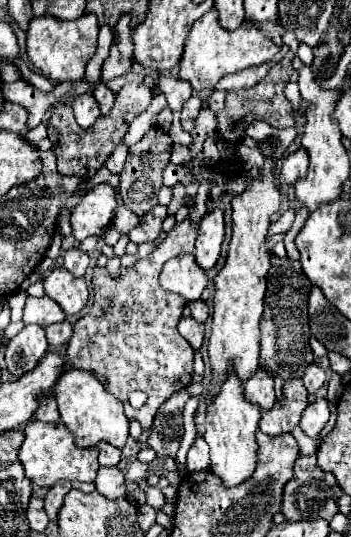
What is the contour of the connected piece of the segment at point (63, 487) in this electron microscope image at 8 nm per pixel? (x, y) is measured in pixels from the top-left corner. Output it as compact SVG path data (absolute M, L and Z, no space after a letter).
M59 481L59 483L55 483L47 491L47 495L45 495L45 511L47 511L47 515L51 519L57 519L57 511L59 511L59 507L63 503L63 497L65 497L65 493L69 489L71 489L71 483L69 481Z

